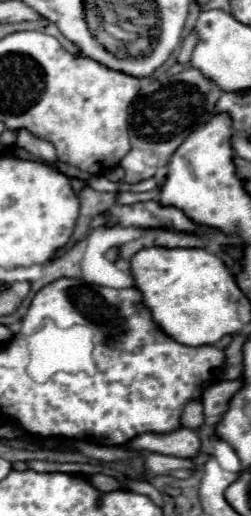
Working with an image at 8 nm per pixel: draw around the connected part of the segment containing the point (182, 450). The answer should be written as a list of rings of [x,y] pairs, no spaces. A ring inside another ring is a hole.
[[[178,428],[170,434],[140,434],[132,438],[132,442],[126,442],[124,448],[148,450],[148,452],[158,452],[178,458],[192,458],[198,454],[200,438],[194,430]]]

